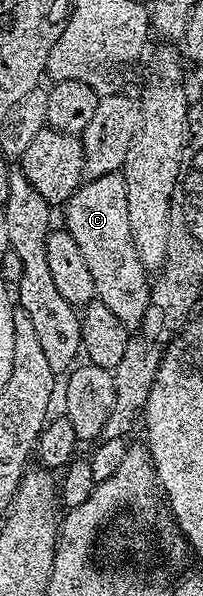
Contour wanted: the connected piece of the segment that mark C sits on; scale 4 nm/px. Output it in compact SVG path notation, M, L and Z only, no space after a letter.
M118 172L82 181L81 187L65 203L63 213L65 213L64 229L69 231L71 240L79 244L79 252L83 252L83 260L87 260L91 280L95 280L96 301L107 304L107 308L111 308L111 312L115 312L115 316L123 320L123 324L130 332L136 331L143 316L147 316L151 282L150 279L145 279L147 271L139 260L131 236L131 220L127 218L127 188L124 173Z

